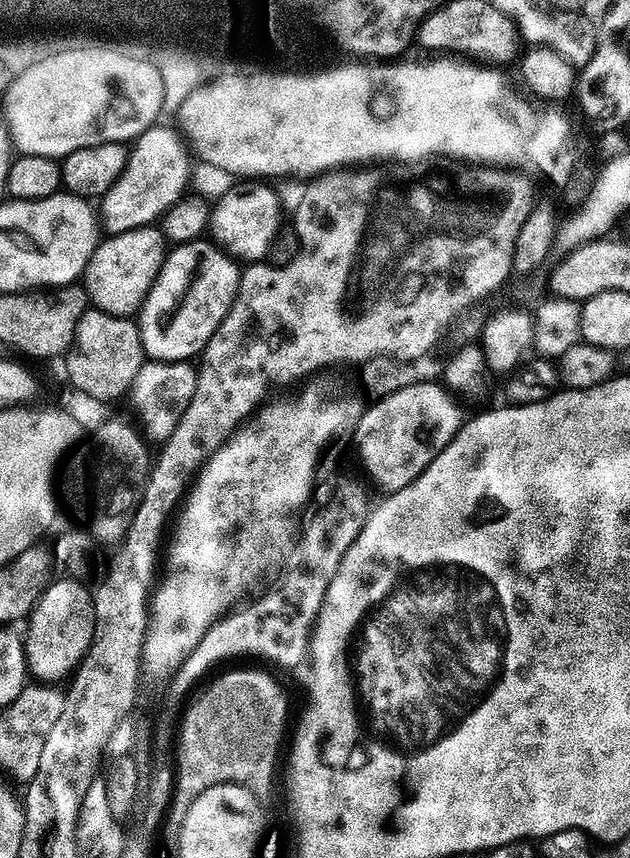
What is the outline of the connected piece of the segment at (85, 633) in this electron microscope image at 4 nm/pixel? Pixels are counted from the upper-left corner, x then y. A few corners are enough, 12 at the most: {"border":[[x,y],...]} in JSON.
{"border":[[58,578],[27,617],[40,682],[67,681],[96,634],[92,592]]}

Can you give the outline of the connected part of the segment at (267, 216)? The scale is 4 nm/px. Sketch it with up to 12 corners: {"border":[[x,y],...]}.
{"border":[[264,182],[214,200],[211,239],[240,262],[260,262],[282,227]]}

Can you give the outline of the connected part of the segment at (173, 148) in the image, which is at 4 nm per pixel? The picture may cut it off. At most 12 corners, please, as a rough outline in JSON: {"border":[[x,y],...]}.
{"border":[[175,127],[136,137],[99,201],[109,236],[146,228],[189,187]]}

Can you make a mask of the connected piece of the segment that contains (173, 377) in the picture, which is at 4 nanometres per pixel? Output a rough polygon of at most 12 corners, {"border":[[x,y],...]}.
{"border":[[148,360],[130,389],[149,441],[174,434],[197,369]]}

